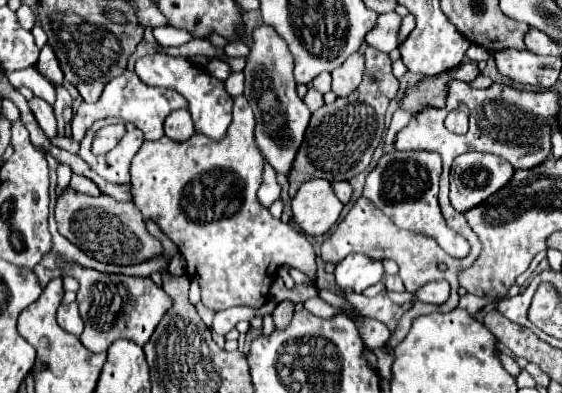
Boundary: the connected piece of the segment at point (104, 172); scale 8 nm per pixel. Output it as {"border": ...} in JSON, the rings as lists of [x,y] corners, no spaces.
{"border":[[[106,118],[106,120],[98,120],[88,132],[86,132],[86,138],[82,140],[80,144],[80,150],[78,150],[78,156],[98,174],[102,176],[104,180],[112,182],[112,184],[128,184],[130,182],[130,174],[128,174],[128,168],[130,168],[130,160],[134,158],[134,154],[138,152],[138,148],[142,146],[144,142],[144,136],[142,132],[136,128],[136,126],[130,126],[130,122],[126,122],[126,134],[124,138],[116,144],[116,148],[112,148],[108,154],[102,154],[102,156],[94,156],[90,152],[90,146],[92,146],[92,140],[94,140],[94,134],[108,126],[108,124],[116,124],[120,122],[118,118]]]}

